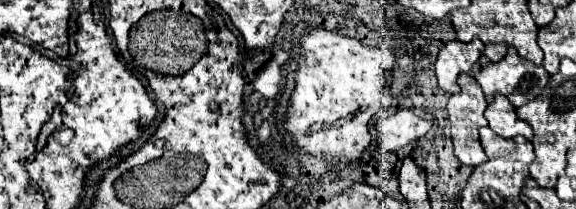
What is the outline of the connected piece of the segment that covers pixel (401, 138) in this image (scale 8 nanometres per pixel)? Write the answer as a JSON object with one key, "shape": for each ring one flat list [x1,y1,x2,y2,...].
{"shape":[[398,110,394,116,380,122,380,148,396,152,398,148,422,138,432,122,420,118,414,110]]}

